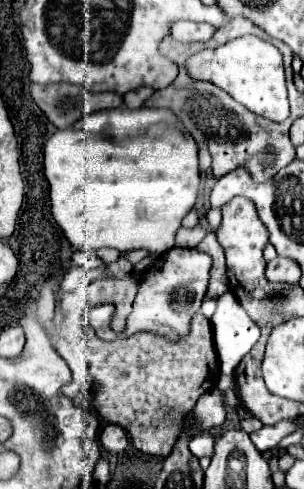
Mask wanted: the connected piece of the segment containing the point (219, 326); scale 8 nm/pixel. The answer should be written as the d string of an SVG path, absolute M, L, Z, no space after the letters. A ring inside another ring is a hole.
M232 293L218 297L216 313L210 319L214 333L214 347L220 361L220 371L232 375L240 359L254 347L260 337L258 325L240 309L240 303Z

